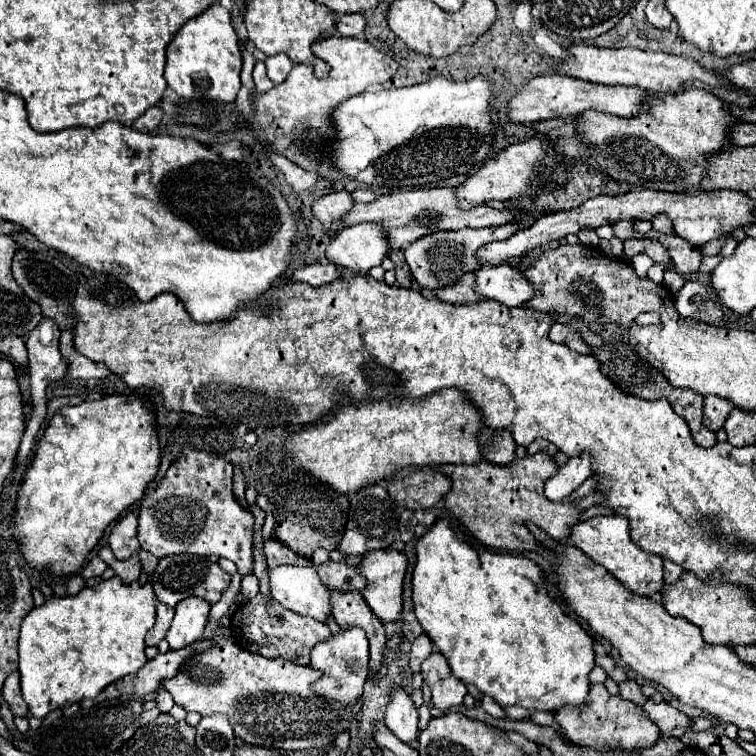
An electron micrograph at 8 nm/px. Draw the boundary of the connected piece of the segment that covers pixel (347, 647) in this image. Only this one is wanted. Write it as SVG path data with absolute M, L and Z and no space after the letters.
M341 628L337 634L319 642L311 650L311 666L325 672L327 678L321 678L313 684L313 690L321 696L337 698L343 704L355 704L363 694L363 686L369 674L369 640L361 628Z

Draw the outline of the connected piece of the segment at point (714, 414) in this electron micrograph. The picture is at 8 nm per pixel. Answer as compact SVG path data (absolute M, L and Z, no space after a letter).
M707 396L705 398L705 408L703 408L703 426L717 432L723 428L725 418L733 410L733 404L729 400L721 400L717 396Z

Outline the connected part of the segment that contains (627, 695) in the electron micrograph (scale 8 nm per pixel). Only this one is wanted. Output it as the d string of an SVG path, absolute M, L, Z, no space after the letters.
M625 680L625 682L621 682L619 684L619 696L623 696L625 700L631 700L631 702L635 702L635 704L645 704L645 696L641 694L641 690L639 690L639 686L637 686L637 682L635 680Z

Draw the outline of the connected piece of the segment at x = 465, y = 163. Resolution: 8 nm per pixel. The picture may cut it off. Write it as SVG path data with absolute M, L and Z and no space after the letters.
M477 74L463 82L455 82L445 76L435 76L429 82L421 82L409 88L365 92L357 98L349 98L333 114L337 130L333 162L345 176L365 182L373 188L387 186L411 190L431 182L447 180L451 176L467 174L473 168L485 164L485 160L495 150L495 126L491 118L493 86L495 82L483 74Z

